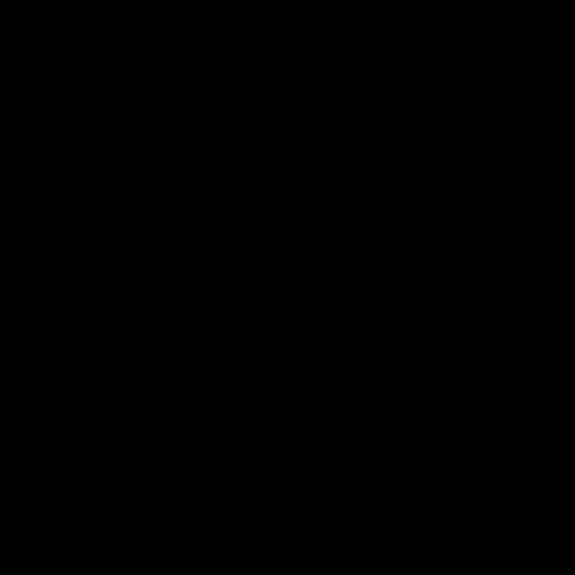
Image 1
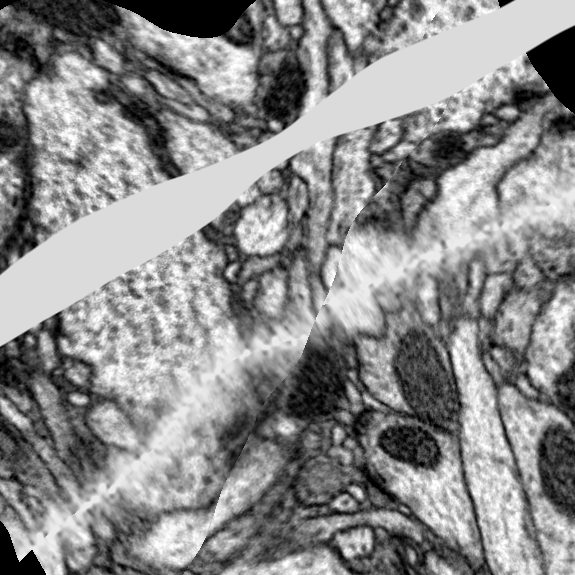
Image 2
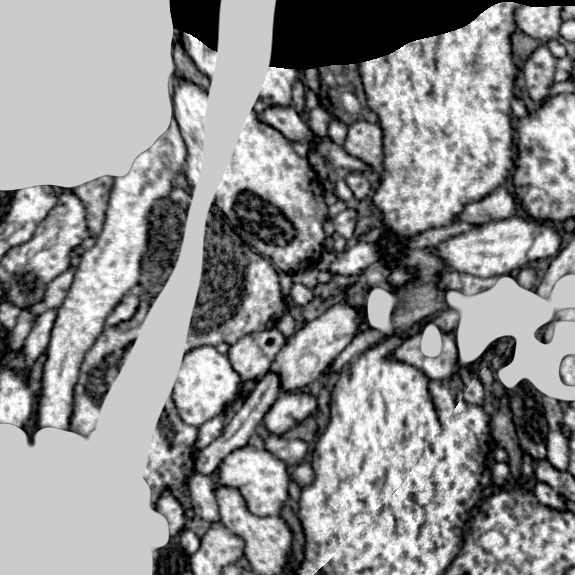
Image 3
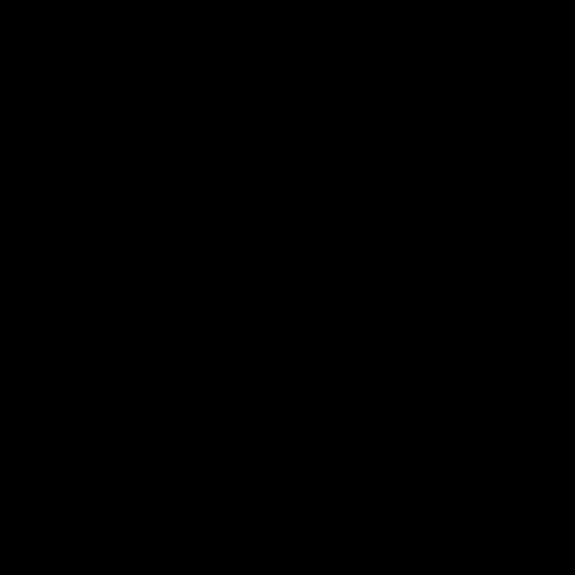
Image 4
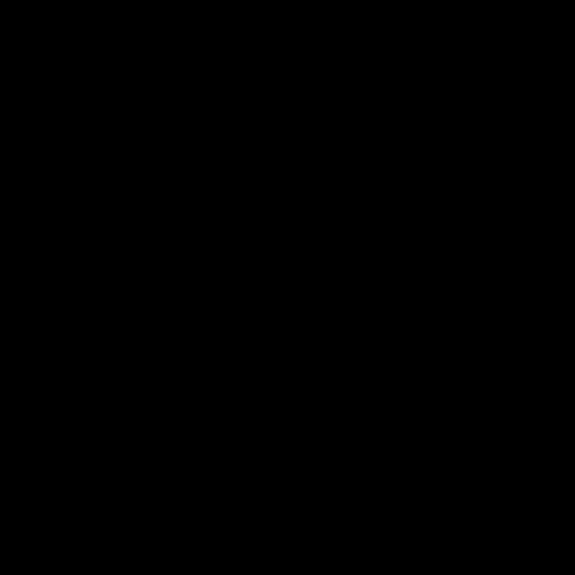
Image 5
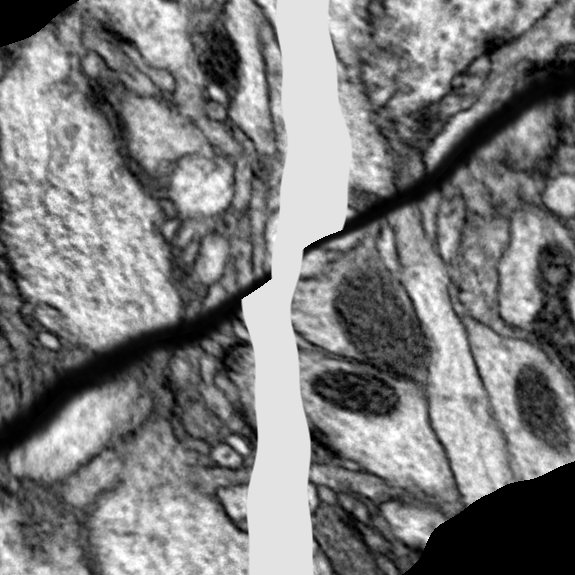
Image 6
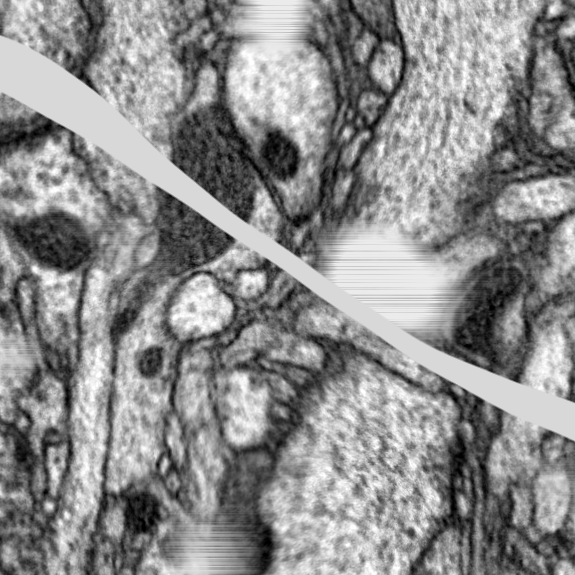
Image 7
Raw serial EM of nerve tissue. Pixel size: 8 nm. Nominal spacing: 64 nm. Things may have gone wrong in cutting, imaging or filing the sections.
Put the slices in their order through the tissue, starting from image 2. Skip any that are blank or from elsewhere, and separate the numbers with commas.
2, 6, 3, 7

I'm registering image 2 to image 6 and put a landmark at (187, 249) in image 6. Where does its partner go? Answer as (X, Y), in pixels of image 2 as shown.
(245, 287)

